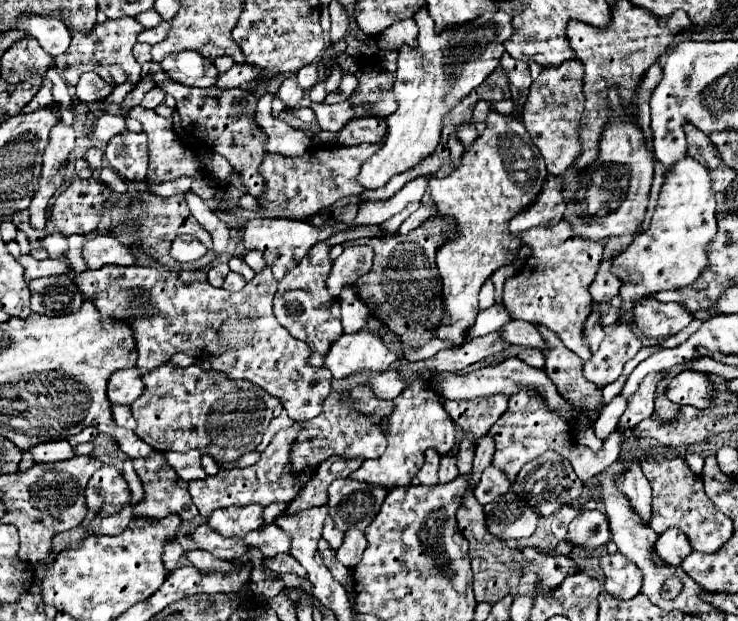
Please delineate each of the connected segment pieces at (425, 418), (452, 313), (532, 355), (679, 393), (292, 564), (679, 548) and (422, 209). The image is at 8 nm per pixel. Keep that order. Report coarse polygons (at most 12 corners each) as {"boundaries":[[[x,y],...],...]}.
{"boundaries":[[[413,374],[383,418],[387,450],[351,478],[409,486],[425,450],[441,456],[457,430],[431,388]],[[523,122],[487,130],[431,196],[459,232],[437,252],[443,318],[467,342],[479,290],[517,258],[509,218],[547,168]],[[523,350],[519,354],[523,362],[535,368],[543,368],[541,350]],[[683,370],[665,396],[679,406],[711,406],[707,374]],[[291,554],[263,558],[273,572],[293,572],[305,578],[303,566]],[[677,528],[663,532],[657,556],[679,566],[693,552],[689,538]],[[421,205],[400,226],[398,233],[408,234],[432,214]]]}

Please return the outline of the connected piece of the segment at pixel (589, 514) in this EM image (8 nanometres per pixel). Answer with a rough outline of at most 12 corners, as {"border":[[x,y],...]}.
{"border":[[585,510],[569,524],[569,540],[593,554],[611,538],[599,510]]}

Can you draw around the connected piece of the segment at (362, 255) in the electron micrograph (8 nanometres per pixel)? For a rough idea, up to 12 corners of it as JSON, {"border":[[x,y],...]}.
{"border":[[345,246],[327,280],[335,298],[373,264],[369,246]]}

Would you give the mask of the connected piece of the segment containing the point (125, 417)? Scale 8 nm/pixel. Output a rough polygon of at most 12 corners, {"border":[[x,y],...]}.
{"border":[[111,406],[117,426],[135,430],[129,406]]}

